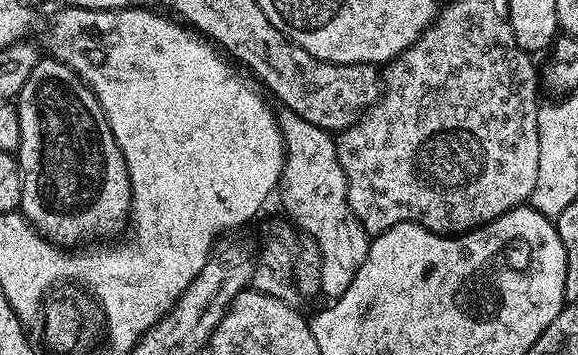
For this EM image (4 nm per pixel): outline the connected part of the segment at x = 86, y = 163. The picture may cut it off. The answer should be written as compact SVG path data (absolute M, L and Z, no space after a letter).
M43 56L32 67L32 75L28 75L28 83L18 92L16 98L18 114L20 115L20 147L17 151L18 166L22 172L22 203L20 212L31 225L37 229L38 234L46 237L53 245L63 247L78 247L83 244L93 233L114 233L118 228L121 230L127 224L130 211L130 180L128 179L128 167L116 139L112 135L112 127L106 118L106 112L102 110L102 104L98 97L90 90L85 81L79 79L74 70L69 69L62 61L56 61L53 57Z

